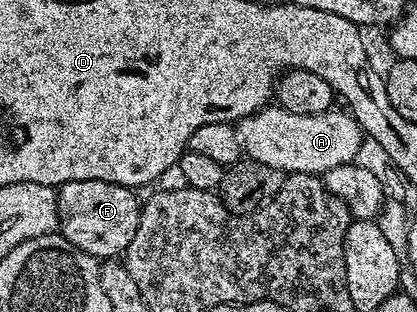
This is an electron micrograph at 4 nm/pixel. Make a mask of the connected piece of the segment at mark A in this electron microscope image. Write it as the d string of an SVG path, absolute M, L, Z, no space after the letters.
M270 104L239 120L236 124L238 143L251 162L280 168L287 175L324 176L340 164L355 161L358 149L362 147L364 135L358 119L353 113L345 113L331 108L324 114L293 114L277 104Z

